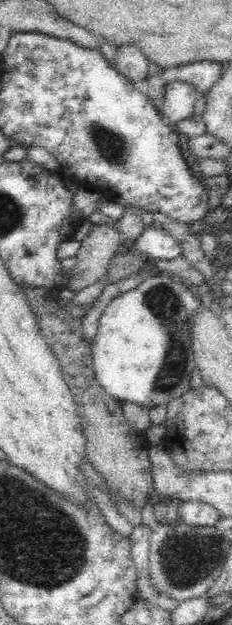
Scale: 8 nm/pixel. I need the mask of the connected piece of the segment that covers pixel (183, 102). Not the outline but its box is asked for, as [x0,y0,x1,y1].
[163,81,198,124]

